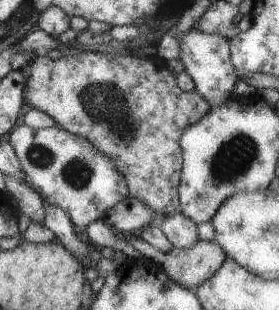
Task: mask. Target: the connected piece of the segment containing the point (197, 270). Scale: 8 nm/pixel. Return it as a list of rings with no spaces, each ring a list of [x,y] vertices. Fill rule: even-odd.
[[[136,236],[129,237],[128,243],[133,252],[157,262],[171,281],[189,290],[195,290],[198,284],[213,276],[226,257],[223,249],[213,240],[199,239],[191,248],[172,247],[166,253],[149,246]]]

